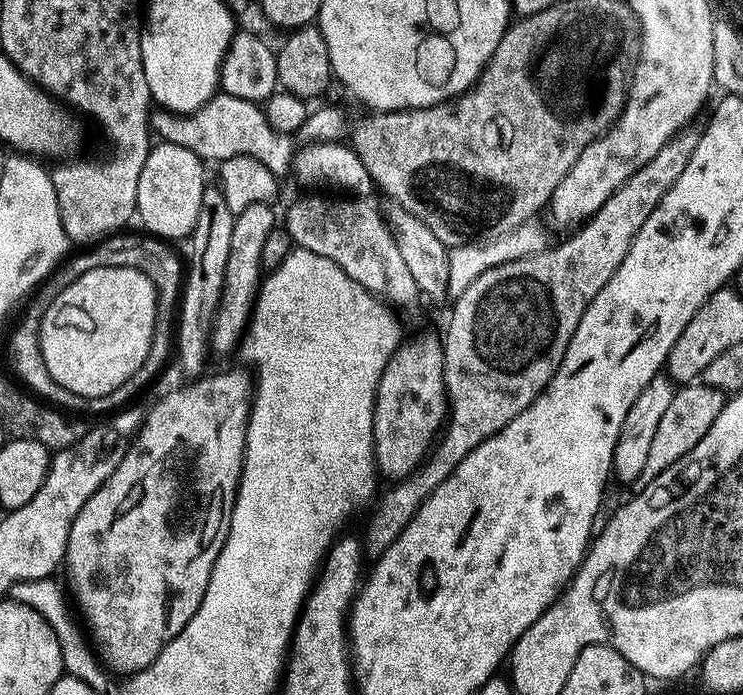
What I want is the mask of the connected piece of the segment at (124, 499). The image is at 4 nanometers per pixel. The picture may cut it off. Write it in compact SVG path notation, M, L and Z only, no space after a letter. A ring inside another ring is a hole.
M243 367L240 368L234 369L233 372L220 372L217 376L205 375L203 378L188 382L185 388L176 388L173 392L166 393L149 412L145 411L140 430L132 437L122 462L118 462L114 472L102 482L102 486L89 498L86 506L78 510L78 518L74 518L70 526L70 538L64 555L64 564L66 569L68 568L68 584L72 587L77 602L80 603L80 612L84 615L85 622L92 627L91 639L93 641L96 639L100 643L98 656L109 673L131 674L150 667L158 658L160 651L184 629L186 622L194 618L202 602L204 591L210 582L210 574L214 570L214 562L228 537L232 507L236 501L236 491L240 485L240 475L244 465L246 430L248 416L252 412L254 380Z

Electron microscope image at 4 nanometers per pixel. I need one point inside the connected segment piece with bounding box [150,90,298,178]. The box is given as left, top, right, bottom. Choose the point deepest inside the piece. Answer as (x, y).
(224, 127)

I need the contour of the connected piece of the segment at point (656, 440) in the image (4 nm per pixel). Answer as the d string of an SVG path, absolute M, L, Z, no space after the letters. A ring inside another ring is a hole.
M693 382L689 385L683 385L677 389L677 392L670 400L669 408L665 411L661 421L658 422L658 429L653 437L653 443L649 447L649 453L645 461L645 469L639 474L635 482L630 485L633 495L646 490L662 470L668 469L676 461L689 453L705 437L707 430L714 424L714 419L724 409L726 403L726 394L716 387L710 387L703 382Z

